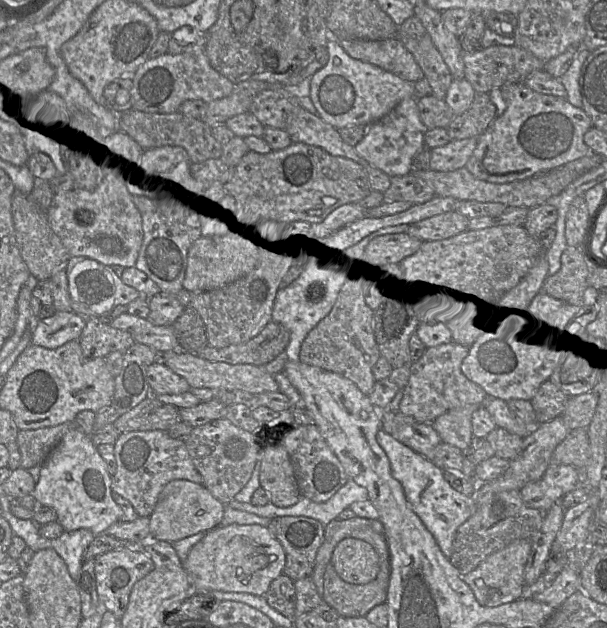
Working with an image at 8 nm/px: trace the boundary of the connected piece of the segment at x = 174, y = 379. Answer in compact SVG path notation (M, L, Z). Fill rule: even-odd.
M161 359L152 363L146 374L151 395L182 394L190 390L188 382L165 366Z

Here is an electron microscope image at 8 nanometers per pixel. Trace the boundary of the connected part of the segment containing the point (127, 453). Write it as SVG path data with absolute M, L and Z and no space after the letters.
M133 431L121 433L114 444L116 472L111 476L112 492L128 500L139 517L149 517L164 486L173 480L188 480L203 484L186 444L171 438L167 431Z

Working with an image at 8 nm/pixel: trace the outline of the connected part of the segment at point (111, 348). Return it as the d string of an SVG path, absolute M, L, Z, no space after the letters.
M100 317L86 318L78 342L87 359L104 358L115 351L125 353L135 343L128 332L112 327L110 321Z

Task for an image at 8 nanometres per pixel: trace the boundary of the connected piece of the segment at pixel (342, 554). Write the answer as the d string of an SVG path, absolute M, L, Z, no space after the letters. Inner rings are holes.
M348 537L334 548L330 563L337 575L345 582L364 585L373 581L379 573L379 558L367 542Z

